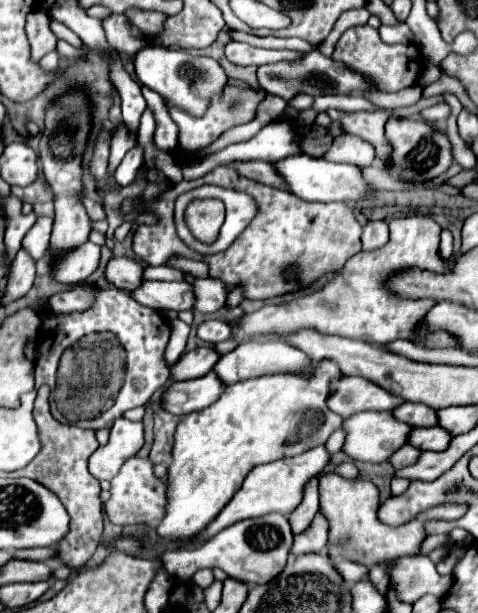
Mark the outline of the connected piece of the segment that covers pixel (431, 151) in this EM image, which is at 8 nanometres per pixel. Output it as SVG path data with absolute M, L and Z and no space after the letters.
M390 117L386 123L386 137L394 147L392 165L396 165L396 169L400 171L400 175L404 179L414 179L414 181L434 179L438 175L446 173L454 161L452 143L450 143L446 131L438 131L434 125L428 125L424 121Z

